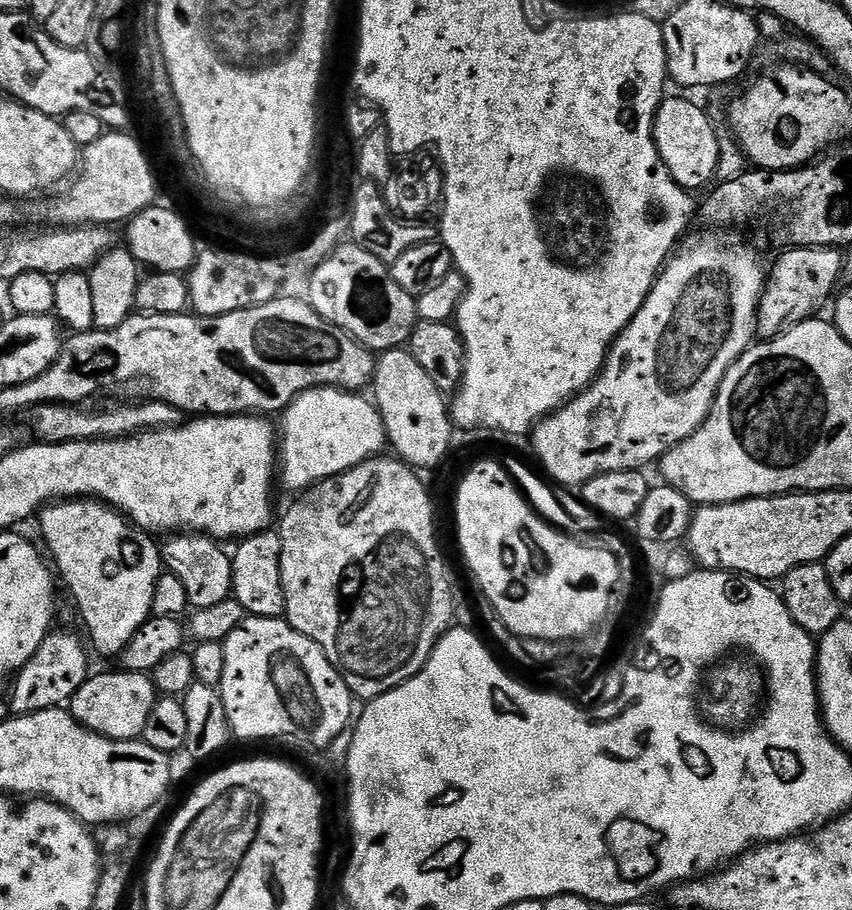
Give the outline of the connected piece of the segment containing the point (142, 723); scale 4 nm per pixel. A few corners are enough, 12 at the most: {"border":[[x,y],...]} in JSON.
{"border":[[147,672],[89,675],[70,711],[108,740],[138,740],[158,693]]}

